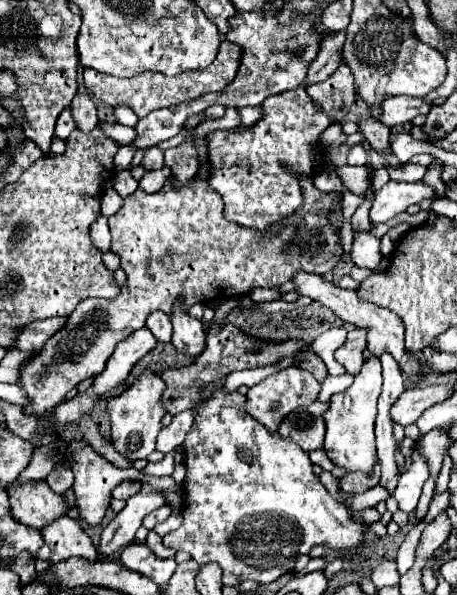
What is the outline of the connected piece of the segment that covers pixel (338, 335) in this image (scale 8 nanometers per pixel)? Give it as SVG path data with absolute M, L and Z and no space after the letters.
M332 327L328 331L322 333L322 337L318 337L316 341L310 343L310 351L314 351L316 355L322 357L322 361L326 363L326 367L332 369L332 375L342 375L344 367L340 363L336 363L334 359L334 351L346 341L348 331L342 327Z

